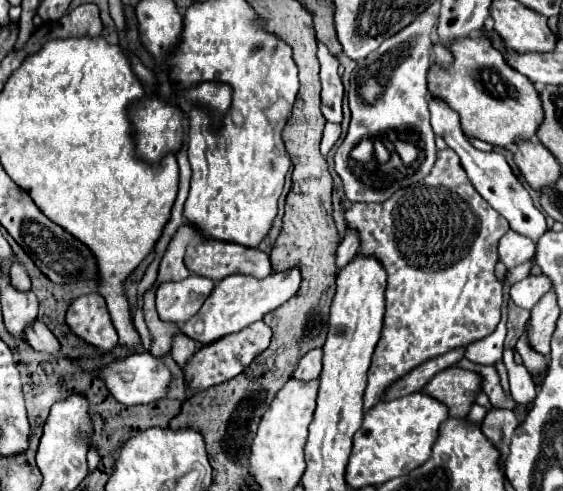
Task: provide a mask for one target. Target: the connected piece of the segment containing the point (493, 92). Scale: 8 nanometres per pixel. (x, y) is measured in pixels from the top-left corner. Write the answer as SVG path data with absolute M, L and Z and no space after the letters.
M476 35L476 39L460 39L460 43L452 43L452 67L436 67L436 63L428 71L428 89L432 97L444 99L448 107L452 107L460 117L460 127L466 137L476 137L494 147L512 147L516 137L534 139L536 131L542 123L542 103L538 91L532 81L514 71L504 63L504 57L498 49L492 47L490 39L484 35Z

